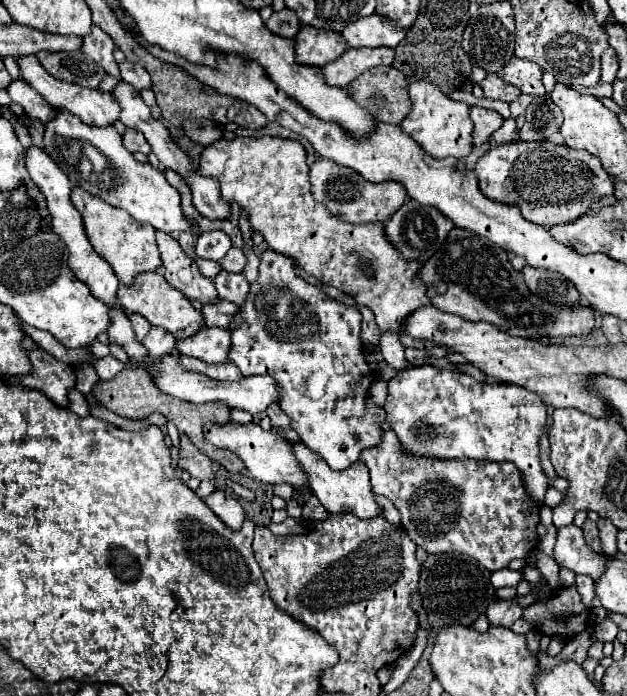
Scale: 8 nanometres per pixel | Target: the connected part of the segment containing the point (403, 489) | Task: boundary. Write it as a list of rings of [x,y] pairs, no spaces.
[[[383,434],[383,442],[377,448],[365,450],[361,460],[371,472],[371,486],[375,494],[389,498],[401,512],[401,520],[409,538],[429,554],[439,552],[461,552],[475,558],[487,570],[495,572],[507,568],[515,558],[527,560],[537,548],[537,524],[539,504],[533,500],[521,480],[521,472],[509,462],[487,462],[487,460],[437,460],[429,456],[405,456],[397,434]]]

